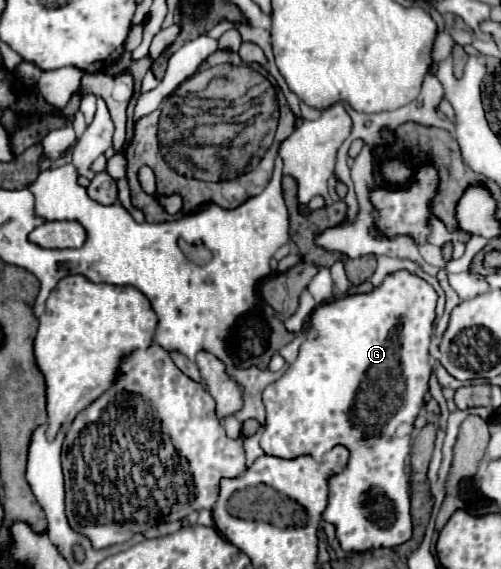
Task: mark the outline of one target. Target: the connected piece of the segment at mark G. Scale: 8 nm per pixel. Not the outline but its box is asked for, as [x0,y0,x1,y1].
[261,272,437,552]

